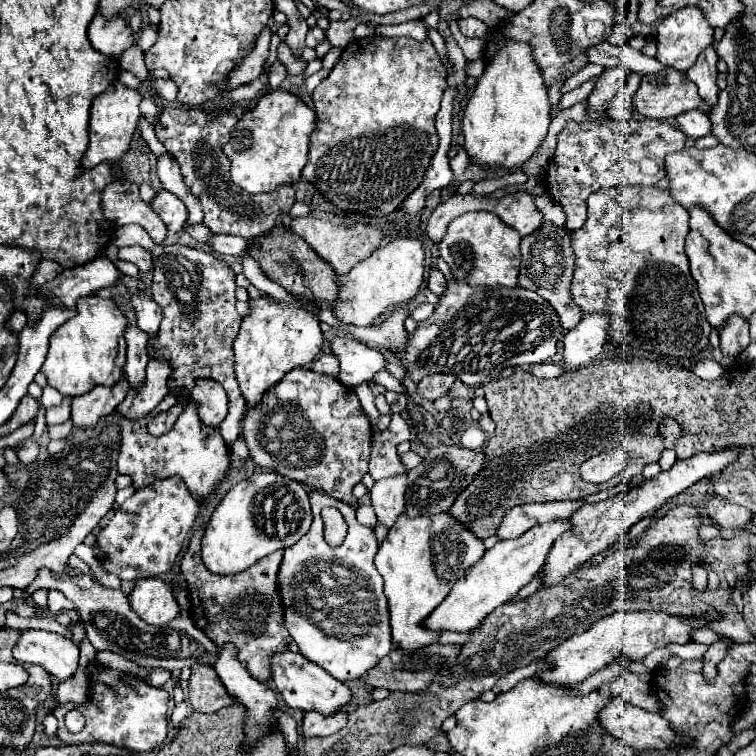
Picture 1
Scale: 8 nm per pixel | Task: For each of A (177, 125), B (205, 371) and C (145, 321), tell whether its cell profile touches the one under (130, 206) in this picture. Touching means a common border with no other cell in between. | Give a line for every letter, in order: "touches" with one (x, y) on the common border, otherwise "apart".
A: apart
B: touches (143, 229)
C: apart

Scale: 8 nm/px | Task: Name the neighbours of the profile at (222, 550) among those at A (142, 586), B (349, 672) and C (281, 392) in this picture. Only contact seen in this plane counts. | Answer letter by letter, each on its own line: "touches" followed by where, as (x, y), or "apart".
A: apart
B: touches (311, 522)
C: touches (285, 477)

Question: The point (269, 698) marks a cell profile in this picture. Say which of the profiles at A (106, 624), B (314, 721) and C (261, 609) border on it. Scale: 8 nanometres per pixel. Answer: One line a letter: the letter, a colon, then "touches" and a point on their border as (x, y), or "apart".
A: touches (215, 656)
B: apart
C: touches (244, 662)

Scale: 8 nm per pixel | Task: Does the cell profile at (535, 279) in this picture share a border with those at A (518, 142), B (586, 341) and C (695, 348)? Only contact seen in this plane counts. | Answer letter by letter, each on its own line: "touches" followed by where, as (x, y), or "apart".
A: apart
B: touches (575, 326)
C: touches (573, 274)

